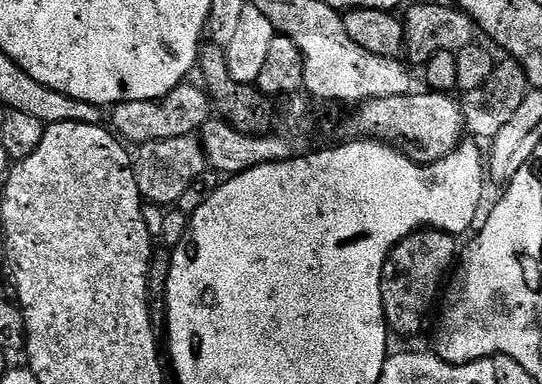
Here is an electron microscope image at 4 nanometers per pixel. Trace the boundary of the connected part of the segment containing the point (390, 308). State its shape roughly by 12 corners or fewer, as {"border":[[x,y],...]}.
{"border":[[425,227],[392,247],[384,323],[416,336],[458,260],[457,237]]}

